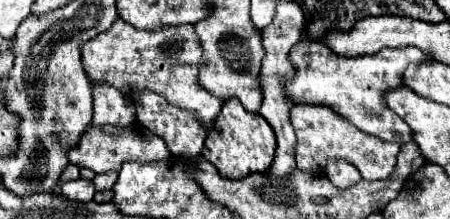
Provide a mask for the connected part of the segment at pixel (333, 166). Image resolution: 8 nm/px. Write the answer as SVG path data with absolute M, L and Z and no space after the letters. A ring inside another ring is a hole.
M329 160L325 166L325 172L329 176L329 180L337 186L337 188L349 188L353 184L357 184L357 180L361 180L359 170L349 164L347 160Z

